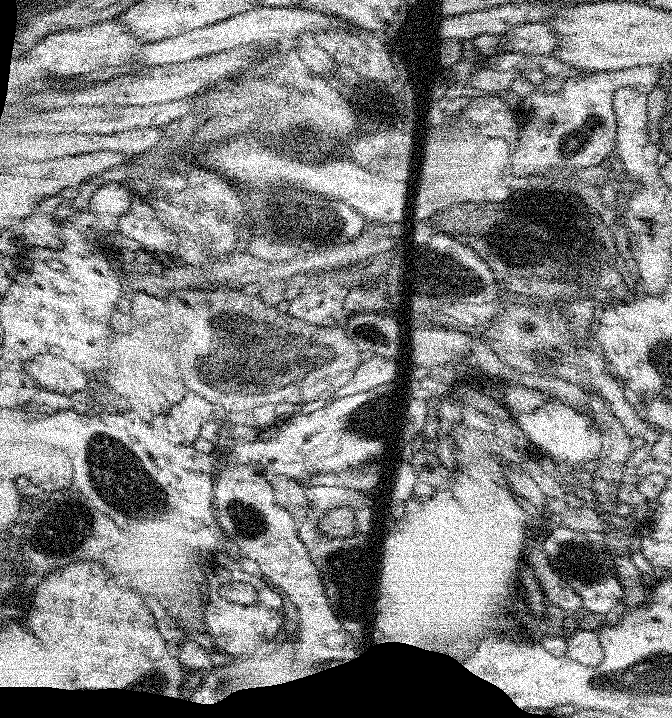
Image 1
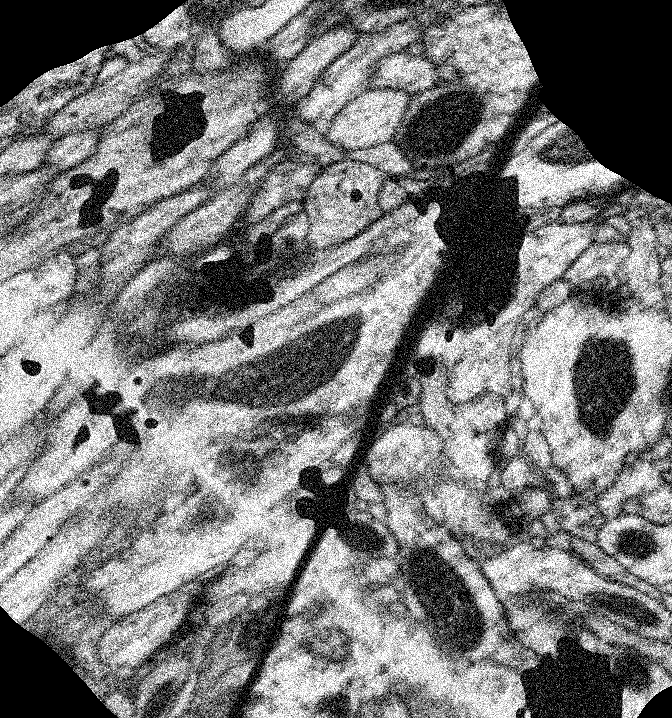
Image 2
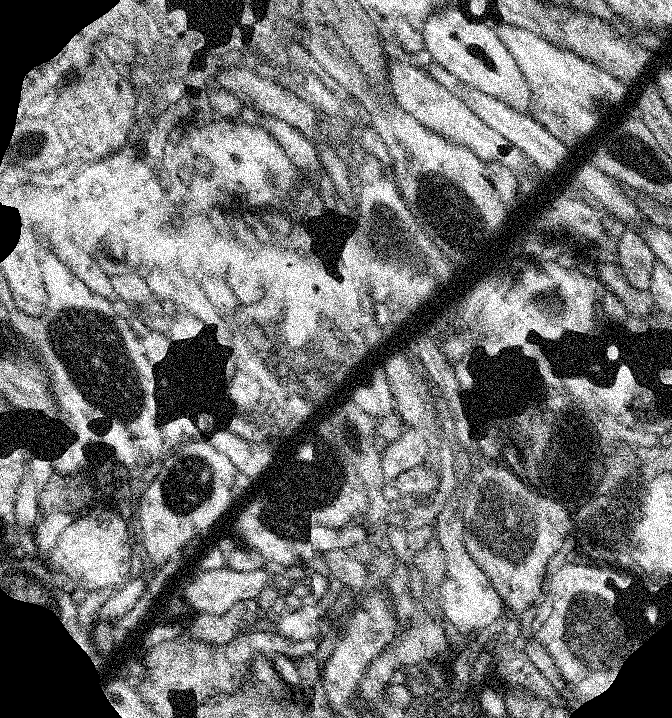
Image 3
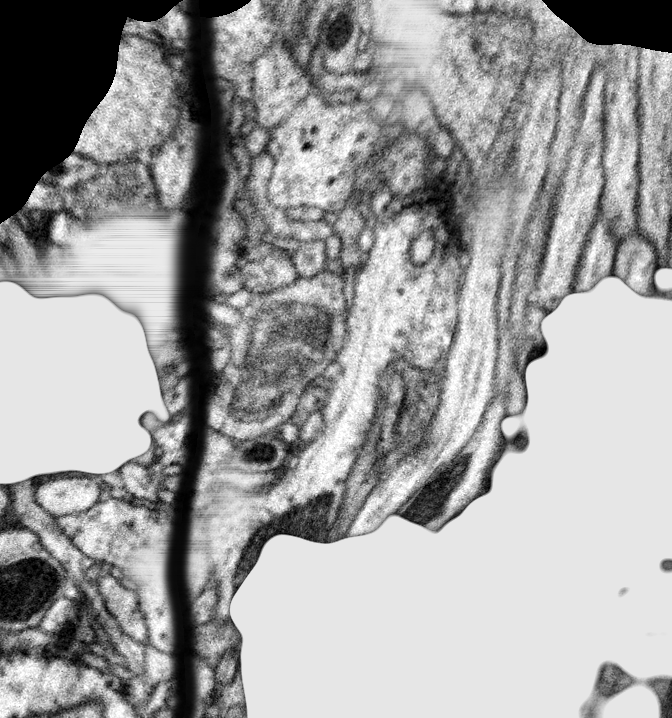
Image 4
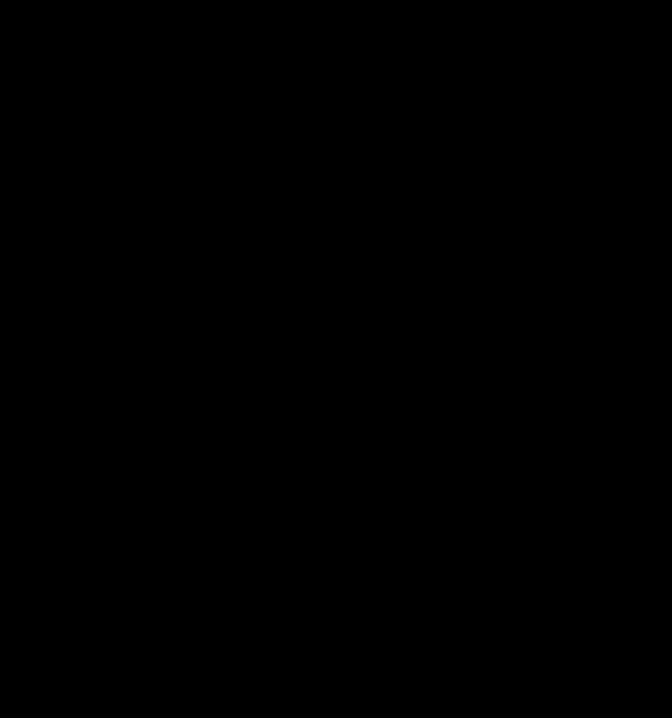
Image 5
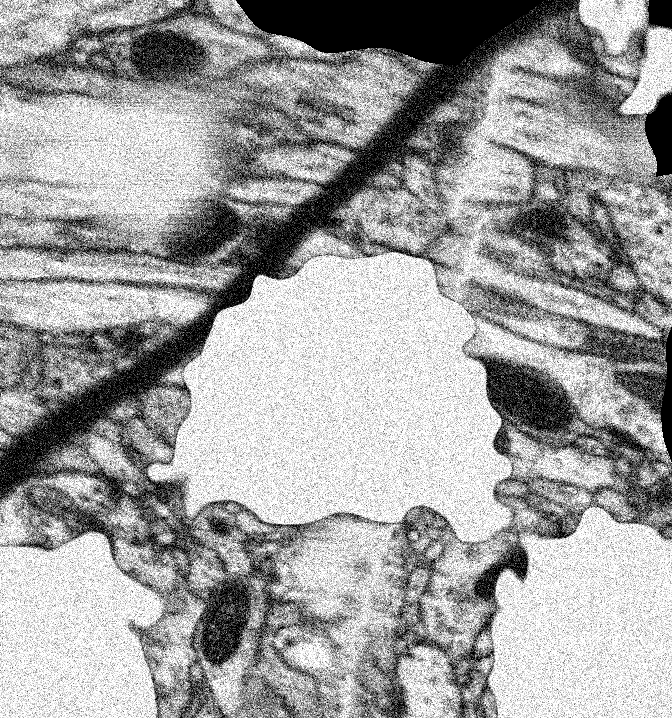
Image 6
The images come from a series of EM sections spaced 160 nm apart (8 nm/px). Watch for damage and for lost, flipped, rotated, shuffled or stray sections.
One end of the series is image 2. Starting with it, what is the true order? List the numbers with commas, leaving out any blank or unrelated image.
2, 6, 4, 1, 3

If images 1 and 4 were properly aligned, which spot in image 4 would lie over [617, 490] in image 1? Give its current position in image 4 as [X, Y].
[110, 633]

